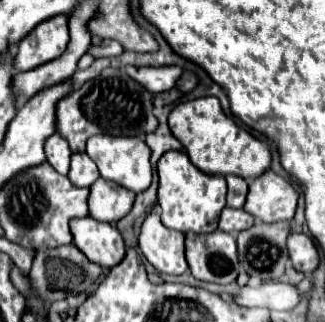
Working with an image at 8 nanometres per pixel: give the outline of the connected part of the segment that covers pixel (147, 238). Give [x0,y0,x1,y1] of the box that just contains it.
[139,211,189,275]

